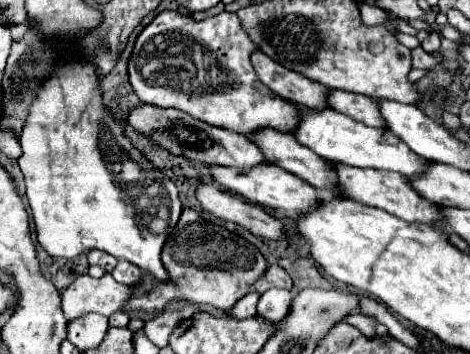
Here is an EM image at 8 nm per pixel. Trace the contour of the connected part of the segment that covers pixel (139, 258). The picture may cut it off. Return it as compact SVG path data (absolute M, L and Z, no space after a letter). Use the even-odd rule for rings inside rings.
M67 63L59 65L57 71L51 75L49 81L43 83L37 99L29 109L29 119L21 133L21 147L23 155L19 157L19 167L25 177L27 199L33 211L33 221L37 229L37 241L41 247L53 257L75 257L79 253L89 253L91 249L101 249L117 259L125 259L145 273L153 275L159 281L169 281L169 273L161 261L161 251L165 245L167 235L177 225L181 215L181 201L177 195L177 187L169 177L161 179L165 191L161 197L153 199L149 209L139 211L137 201L131 199L125 191L125 185L115 183L113 161L121 159L123 155L141 155L133 149L133 145L125 139L121 127L111 117L111 111L105 109L99 93L97 69L93 65L81 63Z

